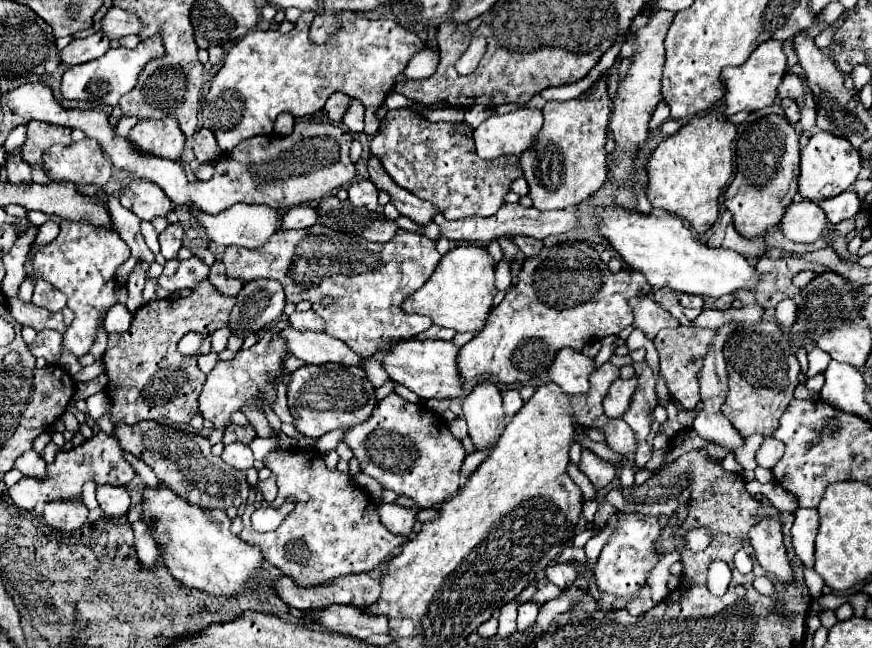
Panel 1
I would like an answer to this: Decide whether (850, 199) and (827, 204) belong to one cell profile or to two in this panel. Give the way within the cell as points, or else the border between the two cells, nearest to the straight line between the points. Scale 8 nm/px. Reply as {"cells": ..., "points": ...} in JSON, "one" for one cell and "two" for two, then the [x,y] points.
{"cells":"one","points":[[839,203]]}

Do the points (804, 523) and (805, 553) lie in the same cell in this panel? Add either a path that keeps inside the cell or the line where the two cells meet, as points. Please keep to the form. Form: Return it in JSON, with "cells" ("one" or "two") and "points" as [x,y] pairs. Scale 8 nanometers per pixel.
{"cells":"one","points":[[801,538]]}

